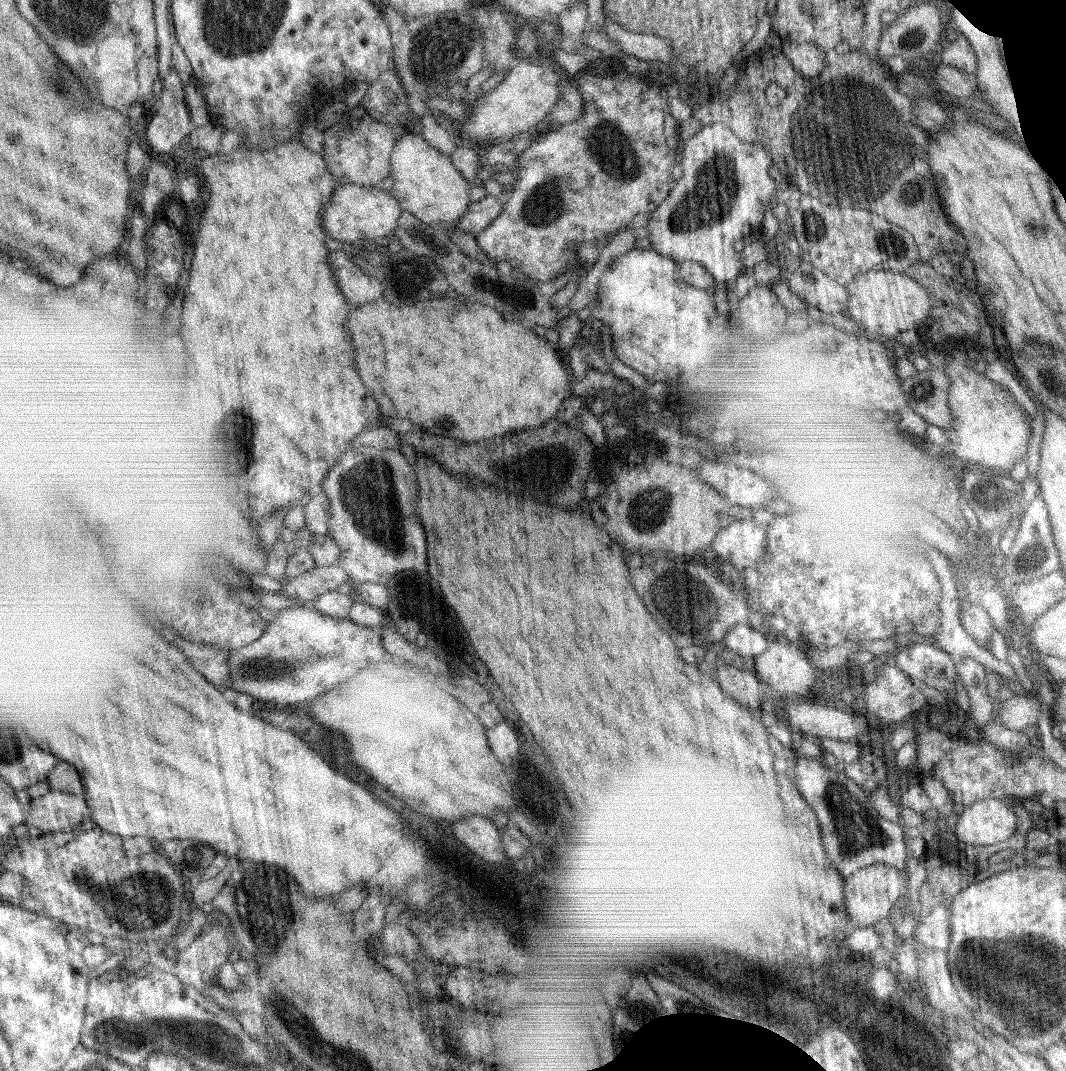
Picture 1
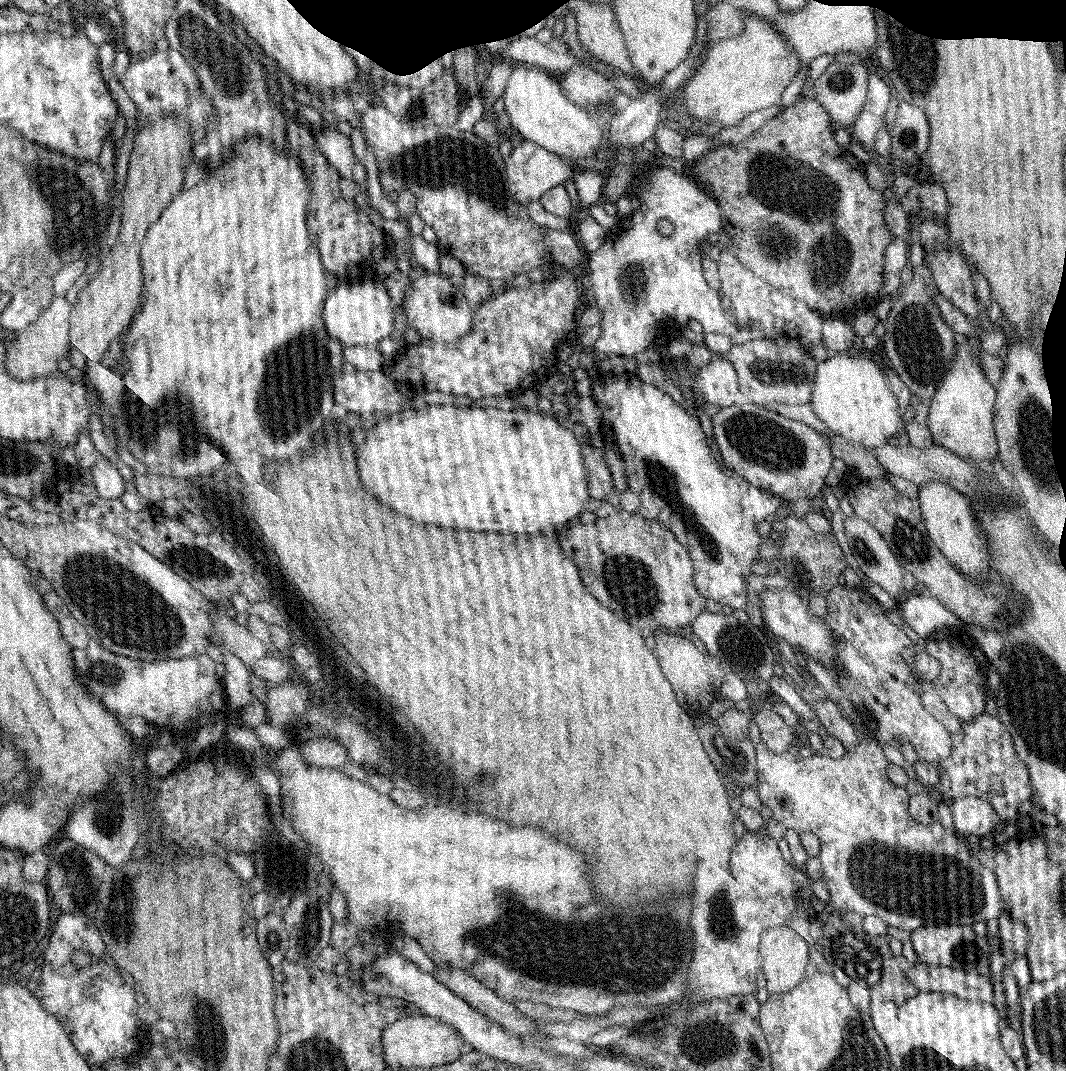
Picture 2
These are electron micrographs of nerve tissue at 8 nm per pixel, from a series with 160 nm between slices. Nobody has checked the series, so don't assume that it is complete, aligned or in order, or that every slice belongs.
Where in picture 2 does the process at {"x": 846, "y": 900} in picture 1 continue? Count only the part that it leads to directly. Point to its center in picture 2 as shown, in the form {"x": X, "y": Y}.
{"x": 783, "y": 952}

